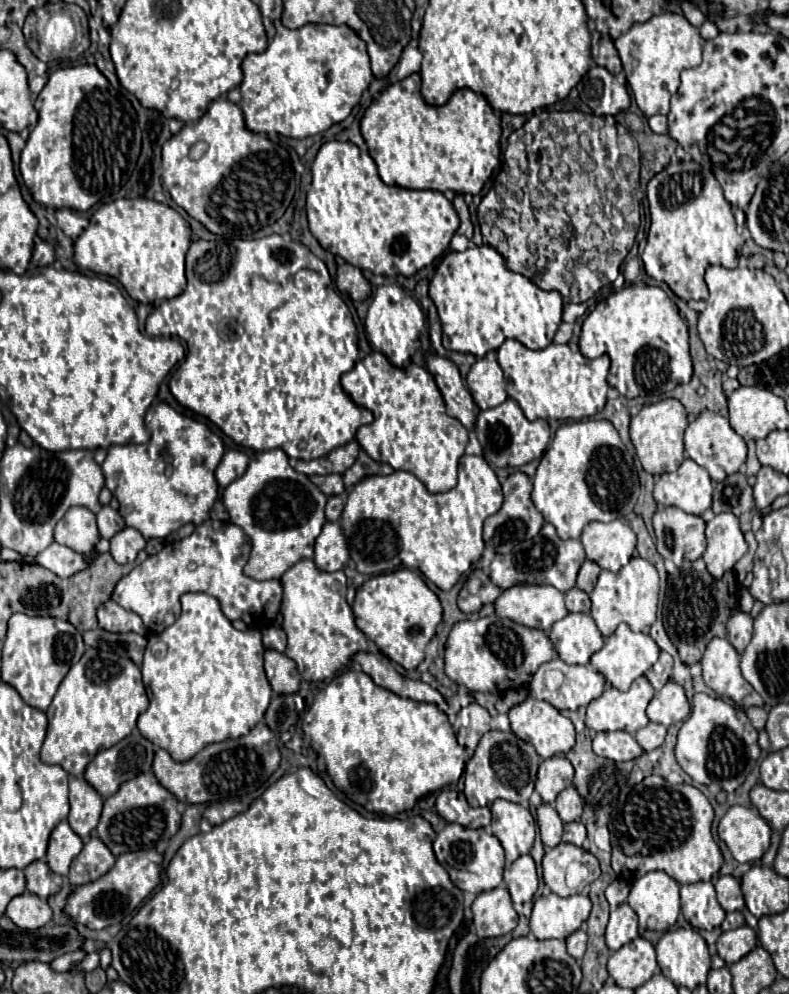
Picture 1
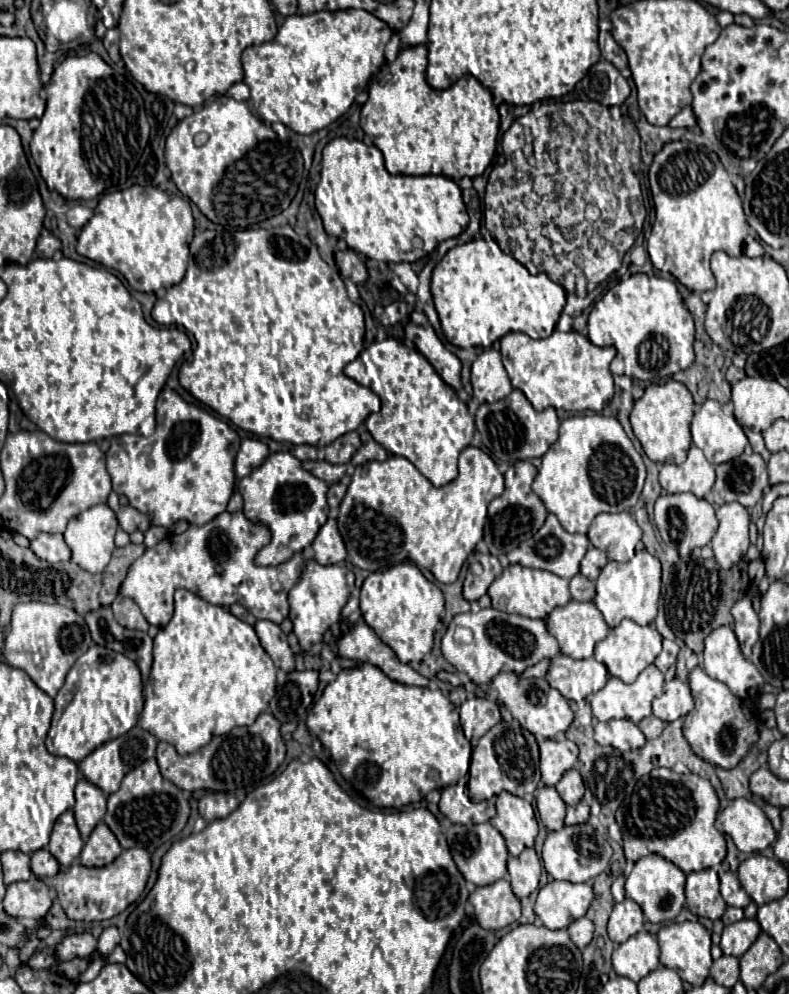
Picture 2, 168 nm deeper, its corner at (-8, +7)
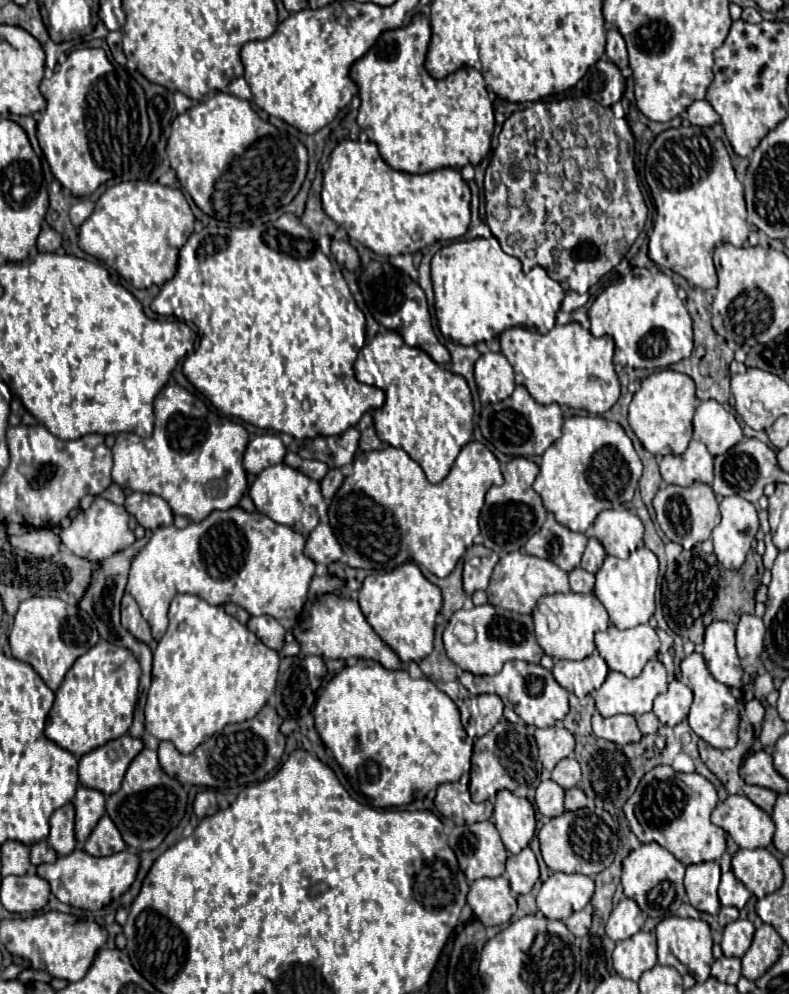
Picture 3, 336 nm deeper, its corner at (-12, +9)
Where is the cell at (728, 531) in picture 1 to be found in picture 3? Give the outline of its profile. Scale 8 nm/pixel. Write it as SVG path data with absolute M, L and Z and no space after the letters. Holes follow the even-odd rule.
M741 496L723 498L719 508L723 518L711 536L715 556L725 568L739 568L759 530L757 510L751 502L741 500Z

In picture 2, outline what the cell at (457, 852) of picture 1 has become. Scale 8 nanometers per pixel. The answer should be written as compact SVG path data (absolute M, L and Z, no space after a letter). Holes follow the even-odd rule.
M483 822L477 826L475 824L451 826L445 832L445 836L447 836L449 848L451 848L453 860L467 882L473 882L475 886L487 886L487 884L493 884L507 876L507 858L509 858L507 846L505 846L505 840L501 838L499 830L493 824Z

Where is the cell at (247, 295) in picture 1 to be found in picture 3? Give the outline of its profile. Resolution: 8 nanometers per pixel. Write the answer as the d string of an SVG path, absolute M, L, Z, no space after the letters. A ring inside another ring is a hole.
M283 214L275 222L257 226L257 228L203 228L189 236L187 244L179 252L179 268L173 280L164 284L158 296L151 305L151 309L159 316L172 316L185 322L193 322L199 334L199 348L183 362L183 374L187 380L225 416L241 418L263 430L283 432L295 438L313 438L313 436L337 436L347 428L357 426L363 414L381 408L385 402L385 392L357 382L353 372L353 362L359 350L365 344L365 314L359 310L355 300L351 300L349 286L338 266L321 252L319 244L311 238L311 232L293 216Z

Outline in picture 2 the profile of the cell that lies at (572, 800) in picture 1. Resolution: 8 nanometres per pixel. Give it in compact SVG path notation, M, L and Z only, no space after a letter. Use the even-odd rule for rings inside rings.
M567 770L555 788L565 804L579 802L583 798L583 792L585 792L585 784L583 784L581 774L577 770Z

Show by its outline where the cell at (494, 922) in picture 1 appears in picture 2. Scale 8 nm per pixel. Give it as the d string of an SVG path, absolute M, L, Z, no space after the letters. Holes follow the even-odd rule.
M497 880L493 884L475 888L469 902L475 908L475 920L485 930L505 928L521 916L521 904L507 880Z

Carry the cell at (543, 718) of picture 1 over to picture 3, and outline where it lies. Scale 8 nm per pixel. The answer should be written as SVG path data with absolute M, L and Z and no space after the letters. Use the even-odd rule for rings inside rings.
M521 660L507 662L503 670L495 676L473 676L471 672L463 672L459 676L459 682L471 692L471 694L497 694L507 708L513 708L517 716L537 728L549 728L555 726L559 720L563 720L569 712L569 692L557 684L551 670L543 668L541 664L529 664Z

